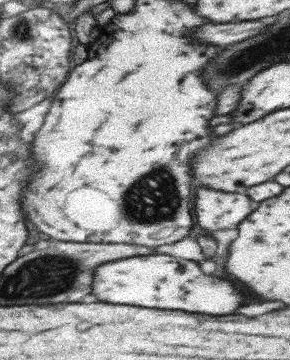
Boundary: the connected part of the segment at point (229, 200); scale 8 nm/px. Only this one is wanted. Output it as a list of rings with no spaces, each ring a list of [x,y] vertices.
[[[202,189],[194,197],[196,225],[208,233],[218,229],[234,229],[252,209],[252,201],[244,195]]]

